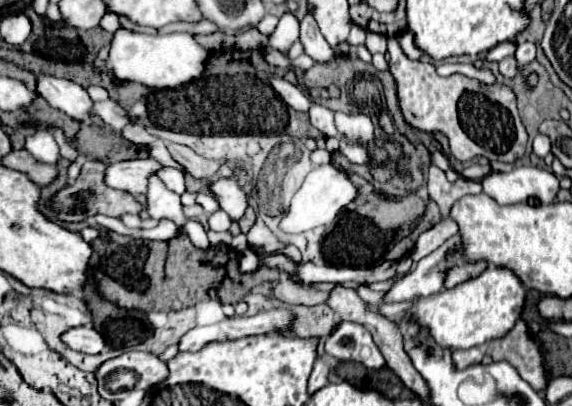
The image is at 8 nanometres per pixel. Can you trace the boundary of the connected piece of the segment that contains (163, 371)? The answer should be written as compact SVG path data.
M129 351L129 353L123 353L119 357L107 359L107 363L99 365L99 371L95 371L99 389L103 387L101 383L105 381L105 377L117 369L135 371L137 373L137 389L147 389L147 387L163 381L169 375L167 365L163 361L159 361L157 355L141 353L141 351Z

